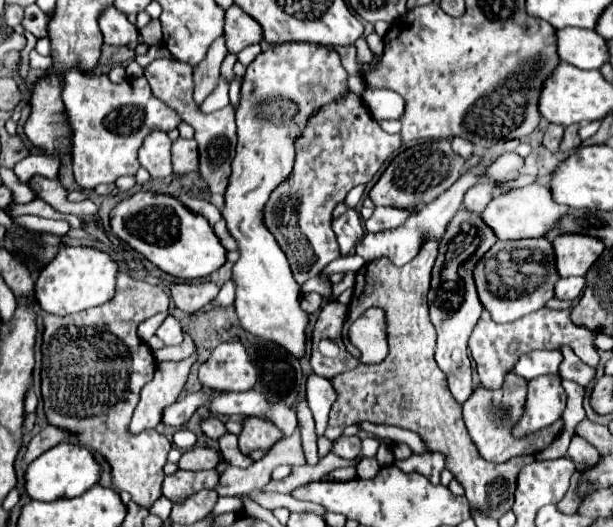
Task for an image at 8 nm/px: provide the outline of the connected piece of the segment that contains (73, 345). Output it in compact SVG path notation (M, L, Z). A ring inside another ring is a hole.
M119 273L111 301L69 317L43 313L41 393L47 421L77 437L91 451L101 453L111 467L115 489L127 491L145 509L163 493L163 465L171 443L155 429L137 435L129 431L139 393L153 379L157 365L149 345L139 339L137 327L147 317L167 312L167 307L169 295L163 289L133 279L129 273Z

